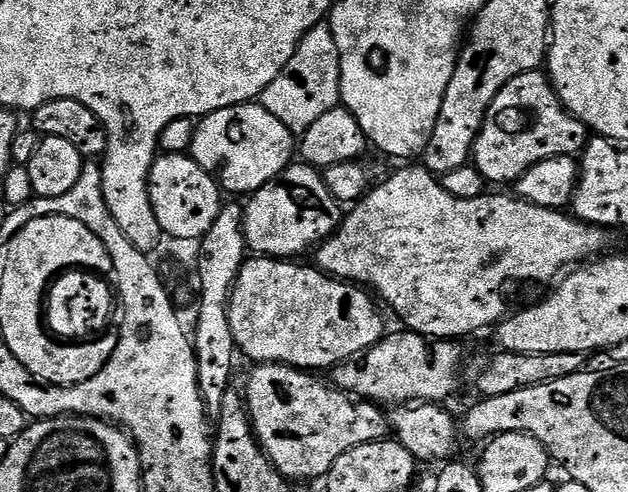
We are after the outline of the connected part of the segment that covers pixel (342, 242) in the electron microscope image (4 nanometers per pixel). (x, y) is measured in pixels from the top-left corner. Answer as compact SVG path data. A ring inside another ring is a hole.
M413 166L398 167L401 168L398 172L391 173L378 188L376 186L370 187L365 195L352 205L351 211L353 213L350 216L348 213L342 219L336 231L328 238L320 241L319 247L316 249L316 252L318 252L315 264L320 271L332 274L334 277L346 282L356 282L361 286L368 285L378 297L381 295L393 307L394 314L405 323L402 325L410 332L426 338L432 338L433 340L453 340L454 338L461 338L457 336L469 336L472 332L479 331L480 328L490 327L489 329L492 329L505 316L504 310L501 310L500 296L500 292L504 288L509 288L512 284L545 284L548 280L554 279L553 281L556 281L570 266L588 262L600 257L606 251L606 229L596 224L586 224L585 221L578 220L576 216L566 214L564 211L556 208L544 208L543 206L529 204L526 200L520 199L513 194L510 194L510 196L486 194L479 198L455 198L451 194L447 194L447 190L443 190L438 177L430 172L428 168L424 166L418 166L418 168L409 167Z

